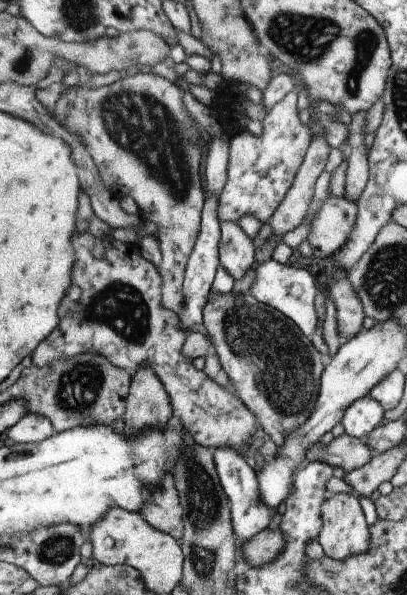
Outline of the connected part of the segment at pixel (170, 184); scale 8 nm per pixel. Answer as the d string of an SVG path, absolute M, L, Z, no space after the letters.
M142 70L136 76L124 74L124 78L112 86L92 90L70 88L70 92L62 96L58 112L72 114L56 114L70 130L74 130L74 94L80 108L76 110L76 132L92 150L104 182L116 192L116 198L124 194L124 198L132 196L140 204L144 224L158 224L156 238L162 252L162 264L158 268L164 278L162 302L164 308L182 314L186 310L186 268L202 234L208 194L204 194L200 178L204 132L184 106L180 82L172 84L162 76Z

